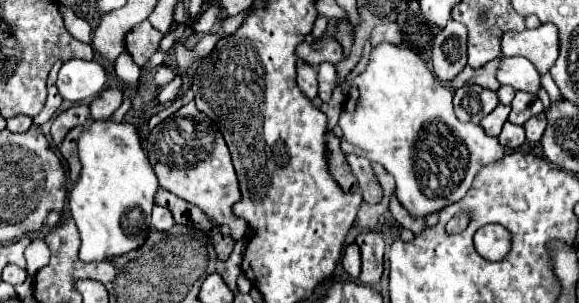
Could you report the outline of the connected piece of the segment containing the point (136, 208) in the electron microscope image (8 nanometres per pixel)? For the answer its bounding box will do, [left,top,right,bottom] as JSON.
[68,120,160,260]

